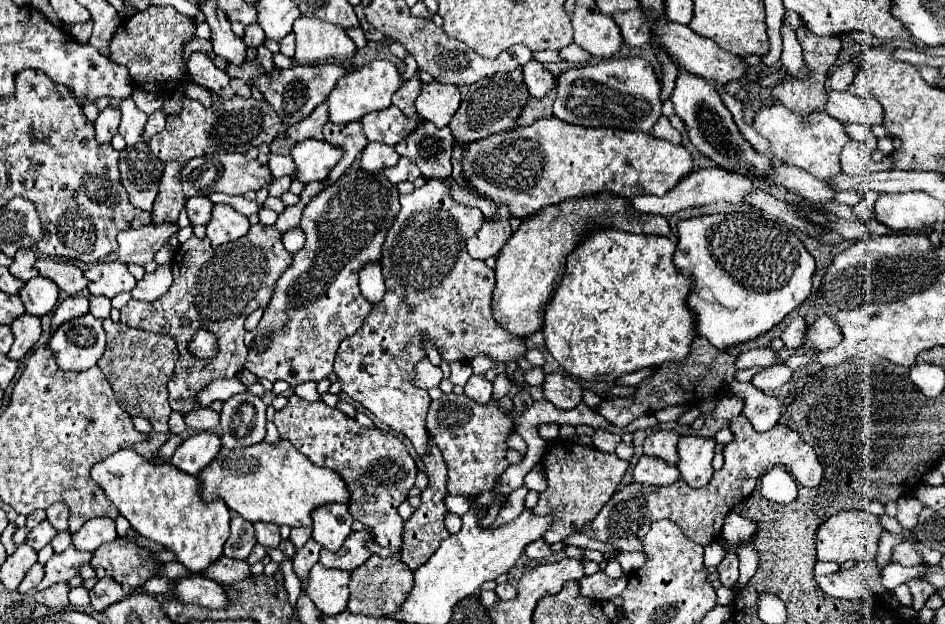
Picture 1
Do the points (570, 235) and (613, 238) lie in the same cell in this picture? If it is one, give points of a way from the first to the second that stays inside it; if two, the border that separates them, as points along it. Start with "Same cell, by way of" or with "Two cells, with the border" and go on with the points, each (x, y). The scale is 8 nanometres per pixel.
Two cells, with the border (558, 289), (565, 273), (568, 255), (581, 243), (581, 240), (584, 240), (596, 229), (613, 227), (622, 231), (629, 231), (630, 233), (668, 237)

